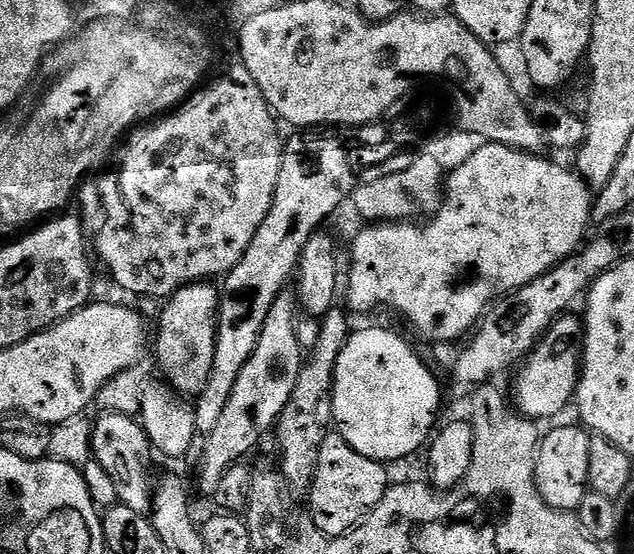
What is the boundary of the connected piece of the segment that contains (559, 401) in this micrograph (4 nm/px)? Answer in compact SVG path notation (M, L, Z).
M565 313L532 349L532 354L523 360L516 375L516 403L514 407L525 419L541 421L563 413L576 398L580 372L584 358L584 325L572 313Z

